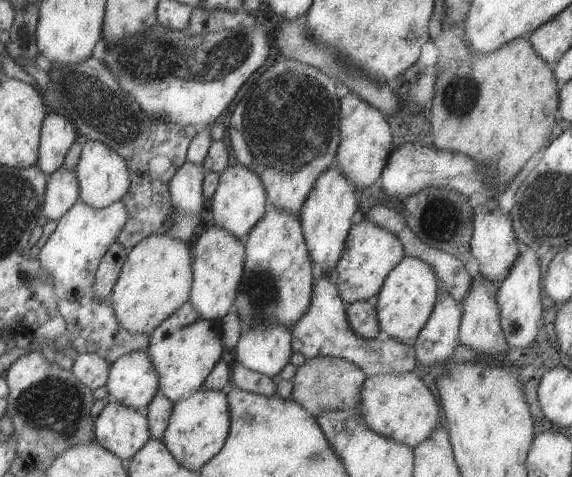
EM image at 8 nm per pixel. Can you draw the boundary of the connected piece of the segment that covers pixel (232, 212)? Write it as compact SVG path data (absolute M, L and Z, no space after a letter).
M229 164L221 173L213 197L211 198L211 215L213 215L213 224L223 228L225 232L243 241L249 234L251 228L261 220L269 204L266 200L265 190L256 176L245 166L241 164Z

